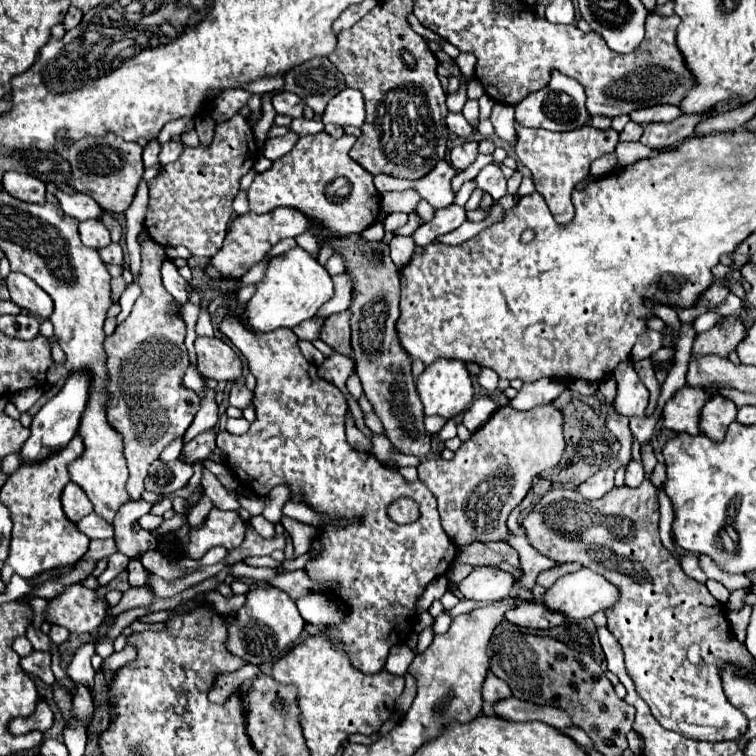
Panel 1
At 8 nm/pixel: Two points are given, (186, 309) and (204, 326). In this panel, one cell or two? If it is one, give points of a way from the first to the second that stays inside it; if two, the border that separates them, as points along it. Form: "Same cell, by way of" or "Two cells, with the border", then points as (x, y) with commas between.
Two cells, with the border (198, 337), (196, 332), (196, 324), (199, 320), (201, 309)

